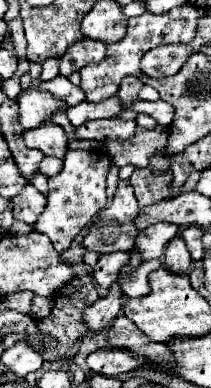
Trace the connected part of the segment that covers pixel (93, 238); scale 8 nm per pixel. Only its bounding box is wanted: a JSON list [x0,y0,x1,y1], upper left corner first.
[82,180,140,254]

